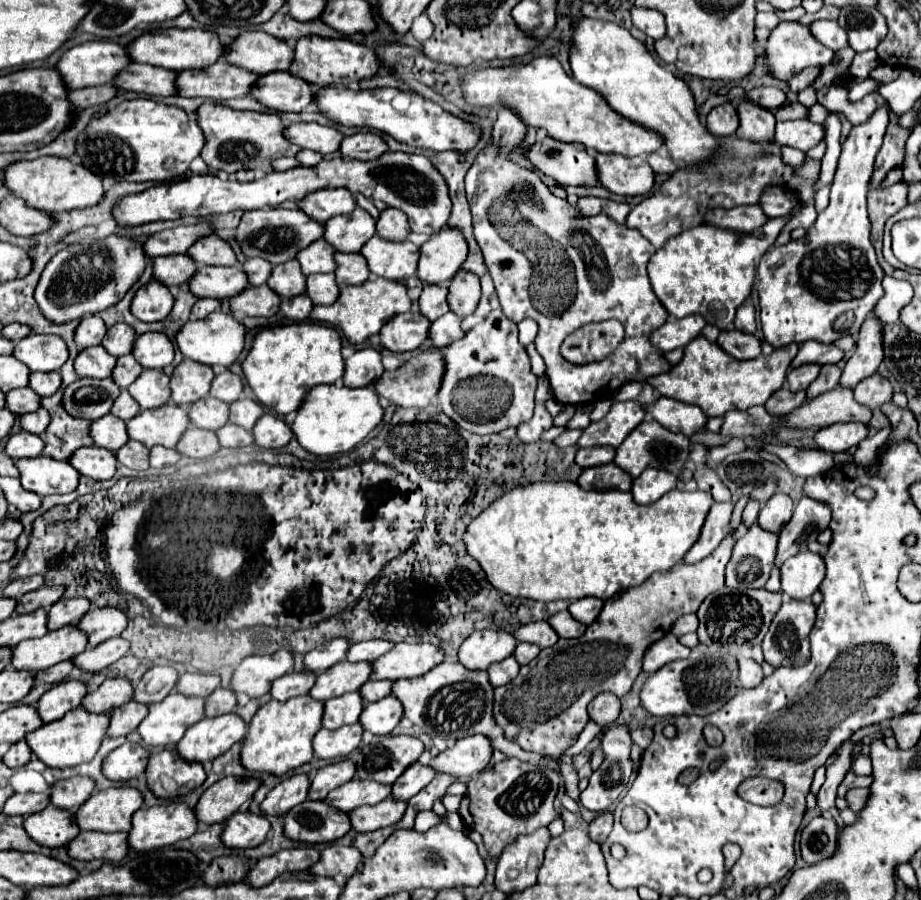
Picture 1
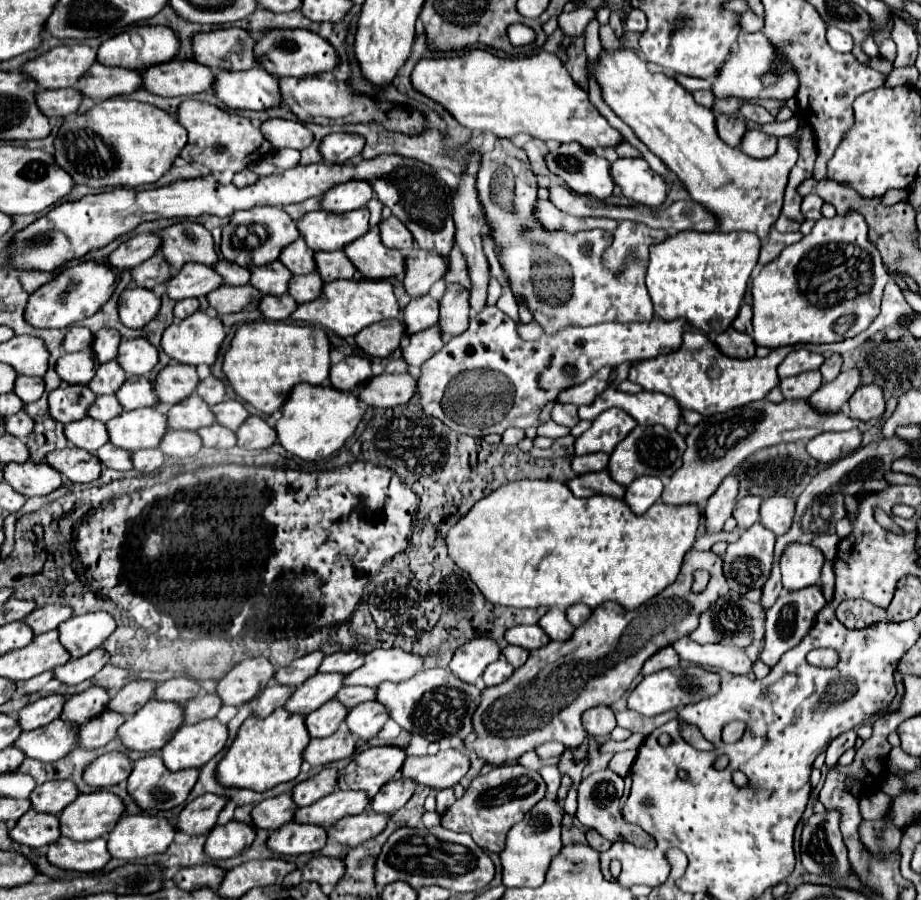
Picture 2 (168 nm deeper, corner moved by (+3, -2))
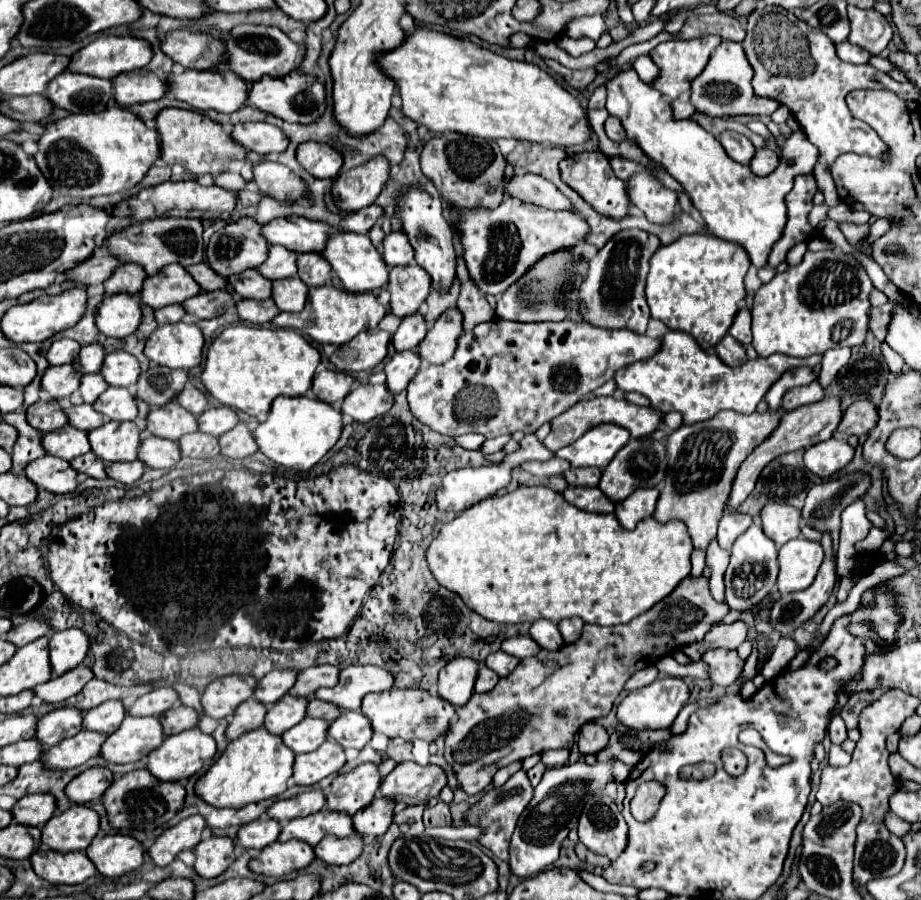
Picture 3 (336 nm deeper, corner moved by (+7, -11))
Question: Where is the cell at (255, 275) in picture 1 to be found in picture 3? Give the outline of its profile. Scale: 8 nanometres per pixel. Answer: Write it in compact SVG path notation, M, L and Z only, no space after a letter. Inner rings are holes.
M205 262L203 264L195 264L195 268L187 268L187 272L195 278L195 282L203 290L221 290L221 288L227 286L227 278L219 276L217 272L213 272Z

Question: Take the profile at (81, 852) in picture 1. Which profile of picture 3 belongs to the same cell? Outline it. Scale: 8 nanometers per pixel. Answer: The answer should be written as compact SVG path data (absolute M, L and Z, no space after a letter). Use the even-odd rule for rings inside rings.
M41 846L31 856L31 864L35 874L51 884L81 884L97 876L97 868L85 852L59 854Z

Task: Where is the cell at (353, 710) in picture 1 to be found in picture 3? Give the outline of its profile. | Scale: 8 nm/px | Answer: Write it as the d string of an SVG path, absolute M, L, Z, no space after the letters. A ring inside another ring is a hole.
M305 718L295 728L283 732L283 742L295 752L313 752L327 740L329 722L323 718Z

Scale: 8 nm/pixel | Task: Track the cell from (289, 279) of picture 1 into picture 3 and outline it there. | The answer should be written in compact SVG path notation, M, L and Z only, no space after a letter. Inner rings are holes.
M247 270L247 272L235 274L229 278L229 284L233 286L233 290L239 298L267 300L273 294L273 282L263 278L257 270Z

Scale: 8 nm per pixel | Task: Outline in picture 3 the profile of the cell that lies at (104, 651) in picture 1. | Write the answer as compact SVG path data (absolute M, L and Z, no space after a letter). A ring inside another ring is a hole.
M77 666L71 672L65 672L63 676L51 678L47 684L39 684L39 688L35 688L35 694L41 696L45 702L51 704L61 704L65 702L69 696L75 696L83 690L83 686L93 680L93 672L87 666Z

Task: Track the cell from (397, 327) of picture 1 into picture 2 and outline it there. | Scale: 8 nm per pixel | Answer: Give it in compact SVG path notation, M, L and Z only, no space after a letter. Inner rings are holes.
M385 319L383 323L373 323L371 327L365 327L355 335L355 345L369 357L389 357L401 343L401 337L405 333L405 325L401 319Z

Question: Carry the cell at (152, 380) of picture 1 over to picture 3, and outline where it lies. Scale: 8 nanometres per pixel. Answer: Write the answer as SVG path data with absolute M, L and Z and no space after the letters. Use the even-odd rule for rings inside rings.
M107 388L103 396L93 406L97 412L103 412L109 420L135 420L137 418L137 398L129 388Z

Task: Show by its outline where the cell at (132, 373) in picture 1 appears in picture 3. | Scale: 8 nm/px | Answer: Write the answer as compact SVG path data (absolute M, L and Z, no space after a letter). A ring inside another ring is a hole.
M87 374L81 378L79 390L71 394L71 404L95 404L95 400L107 390L107 382L101 374Z

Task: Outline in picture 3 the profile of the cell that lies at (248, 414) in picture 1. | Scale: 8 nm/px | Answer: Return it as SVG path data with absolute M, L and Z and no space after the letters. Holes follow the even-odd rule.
M211 406L197 420L199 420L199 430L217 438L239 424L237 414L227 406Z

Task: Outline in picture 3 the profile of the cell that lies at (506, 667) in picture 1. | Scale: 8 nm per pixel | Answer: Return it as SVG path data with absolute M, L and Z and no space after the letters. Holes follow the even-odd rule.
M485 664L483 668L479 668L479 676L477 676L477 682L475 682L475 692L477 694L485 694L485 692L491 692L499 682L499 676L495 672L491 672Z

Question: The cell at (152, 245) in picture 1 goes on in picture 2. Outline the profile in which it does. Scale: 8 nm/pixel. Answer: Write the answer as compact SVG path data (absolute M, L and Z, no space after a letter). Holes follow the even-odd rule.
M153 233L135 235L129 241L123 241L115 251L111 251L107 261L115 269L131 269L153 257L159 251L159 243L159 237Z

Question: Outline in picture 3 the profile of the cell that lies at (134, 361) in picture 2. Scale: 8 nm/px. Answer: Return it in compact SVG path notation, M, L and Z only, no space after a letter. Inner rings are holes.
M115 350L105 356L101 366L101 376L105 376L109 386L135 386L141 374L137 358L125 350Z

